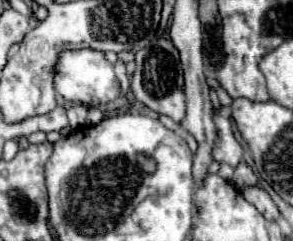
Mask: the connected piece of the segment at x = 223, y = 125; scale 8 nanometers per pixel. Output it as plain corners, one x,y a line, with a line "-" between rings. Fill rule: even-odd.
213,110
213,122
217,126
217,140
213,146
213,160
217,162
227,162
229,166
237,166
243,158
243,148
233,136
231,130
231,120
223,118
217,110

